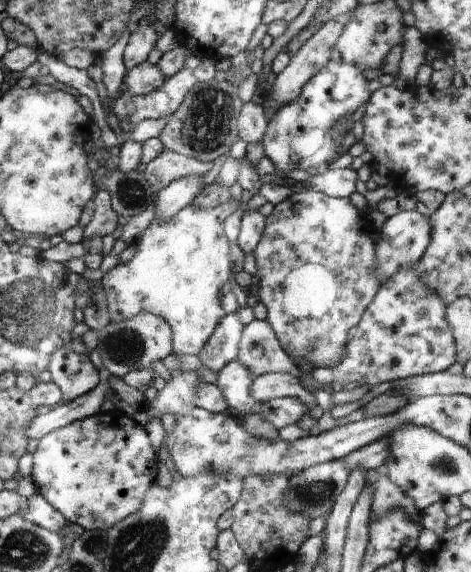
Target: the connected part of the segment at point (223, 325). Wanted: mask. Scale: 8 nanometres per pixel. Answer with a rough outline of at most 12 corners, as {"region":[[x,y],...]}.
{"region":[[236,313],[219,320],[198,354],[218,372],[237,359],[245,324]]}

